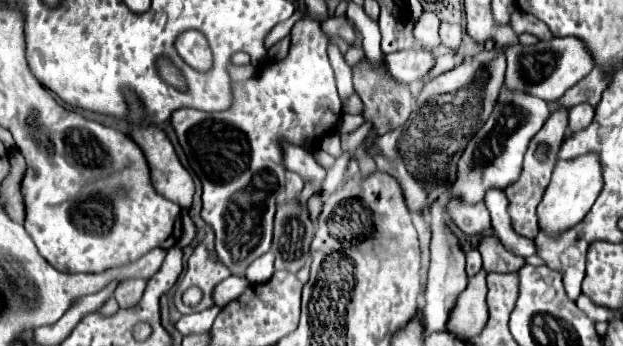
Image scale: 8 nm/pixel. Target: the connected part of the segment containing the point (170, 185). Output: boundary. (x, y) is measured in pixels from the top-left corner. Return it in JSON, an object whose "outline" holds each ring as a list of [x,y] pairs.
{"outline":[[[138,126],[132,132],[132,138],[144,148],[144,154],[148,156],[154,188],[170,200],[176,200],[182,208],[190,208],[194,196],[194,180],[190,172],[180,164],[168,136],[160,128]]]}

